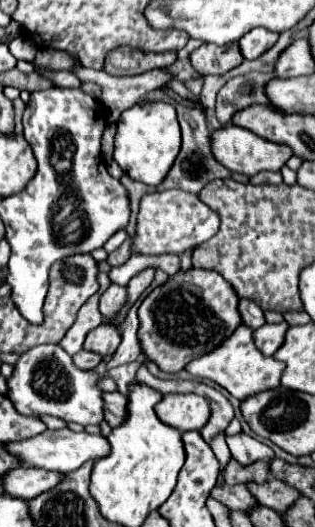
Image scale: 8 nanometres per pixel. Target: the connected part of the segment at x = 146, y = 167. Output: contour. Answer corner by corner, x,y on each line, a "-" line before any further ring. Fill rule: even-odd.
141,101
121,113
115,133
115,161
131,179
141,181
145,185
159,185
171,169
179,147
181,129
177,123
175,107
171,103

